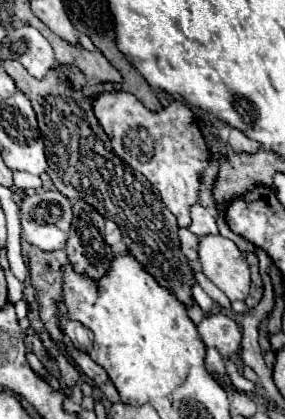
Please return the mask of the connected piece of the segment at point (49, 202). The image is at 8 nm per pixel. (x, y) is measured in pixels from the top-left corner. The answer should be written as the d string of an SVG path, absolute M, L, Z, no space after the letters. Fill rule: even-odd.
M58 190L30 194L20 204L22 236L40 250L60 250L66 244L72 210L70 200Z

